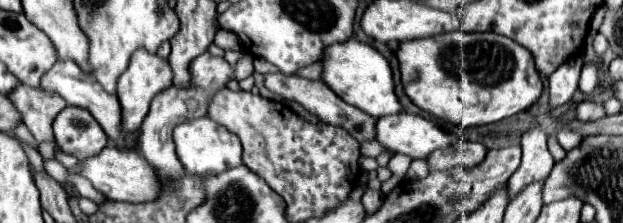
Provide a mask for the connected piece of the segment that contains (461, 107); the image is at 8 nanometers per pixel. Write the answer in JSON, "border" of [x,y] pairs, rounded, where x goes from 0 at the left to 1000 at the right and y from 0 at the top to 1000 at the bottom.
{"border":[[[738,135],[738,143],[722,143],[722,152],[668,170],[668,179],[645,188],[636,251],[642,269],[645,377],[648,377],[648,413],[655,422],[655,439],[681,502],[735,561],[742,578],[777,565],[777,556],[803,547],[815,520],[825,520],[851,484],[873,404],[870,350],[860,323],[860,287],[854,278],[854,242],[841,206],[796,143],[751,152]]]}

